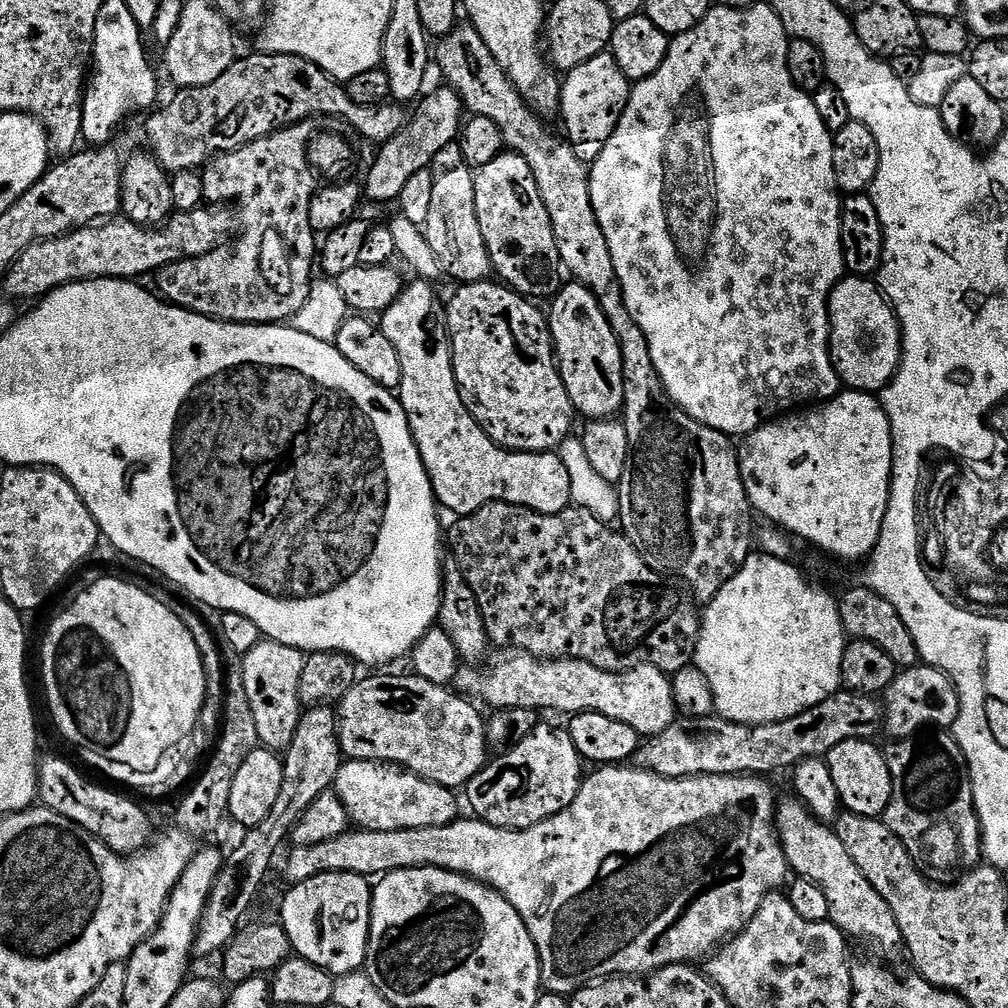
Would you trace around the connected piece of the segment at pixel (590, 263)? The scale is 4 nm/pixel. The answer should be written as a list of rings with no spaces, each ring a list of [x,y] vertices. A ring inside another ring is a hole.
[[[523,99],[512,100],[508,103],[509,119],[502,125],[503,139],[510,145],[511,151],[528,162],[528,167],[532,170],[532,181],[536,183],[536,195],[544,204],[548,221],[552,227],[554,242],[556,243],[555,255],[558,257],[559,263],[561,260],[568,267],[568,272],[572,275],[569,277],[573,281],[583,284],[596,296],[596,301],[600,303],[600,309],[604,312],[605,319],[608,319],[615,312],[612,304],[610,304],[610,298],[615,299],[618,294],[614,287],[616,276],[606,250],[605,238],[600,230],[600,224],[592,212],[592,203],[588,194],[588,168],[585,161],[579,160],[572,147],[559,135],[557,135],[558,137],[551,136],[544,129],[543,122],[538,117],[532,116],[526,104]]]

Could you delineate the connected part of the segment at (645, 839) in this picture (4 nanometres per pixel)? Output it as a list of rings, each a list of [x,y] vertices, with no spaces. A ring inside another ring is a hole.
[[[600,766],[595,771],[596,773],[589,780],[587,777],[581,783],[578,794],[574,802],[570,802],[570,806],[566,806],[549,820],[543,820],[529,828],[496,829],[489,824],[483,824],[480,820],[457,818],[450,824],[425,828],[386,830],[385,832],[344,830],[338,836],[318,839],[317,844],[304,844],[301,848],[294,849],[284,860],[284,876],[288,879],[287,883],[293,885],[306,882],[323,872],[349,872],[365,878],[379,878],[385,872],[394,870],[441,868],[447,872],[456,872],[459,876],[473,878],[487,885],[493,892],[499,892],[508,901],[510,907],[520,915],[523,924],[530,922],[530,916],[532,916],[532,925],[526,931],[536,947],[541,985],[552,994],[578,992],[581,988],[605,978],[643,976],[671,964],[688,964],[696,962],[692,960],[700,959],[703,961],[709,953],[719,949],[725,941],[735,936],[752,919],[752,915],[760,907],[765,896],[775,893],[776,887],[780,883],[781,885],[785,883],[784,876],[780,873],[781,855],[776,851],[775,845],[770,844],[770,816],[771,814],[773,816],[774,808],[772,812],[772,788],[764,781],[767,779],[756,774],[745,774],[742,776],[687,776],[681,780],[671,780],[656,776],[652,772],[643,772],[635,766]]]

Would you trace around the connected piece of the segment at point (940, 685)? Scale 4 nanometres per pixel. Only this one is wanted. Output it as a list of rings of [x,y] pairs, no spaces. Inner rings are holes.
[[[913,666],[897,674],[882,693],[882,728],[896,736],[892,738],[915,737],[919,728],[928,728],[931,724],[948,730],[956,721],[956,706],[952,682],[943,672],[927,666]]]

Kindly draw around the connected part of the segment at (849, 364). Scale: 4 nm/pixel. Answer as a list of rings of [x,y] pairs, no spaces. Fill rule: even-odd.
[[[848,274],[828,293],[828,319],[834,323],[832,349],[841,385],[853,392],[879,394],[900,367],[900,326],[891,304],[871,279]]]

